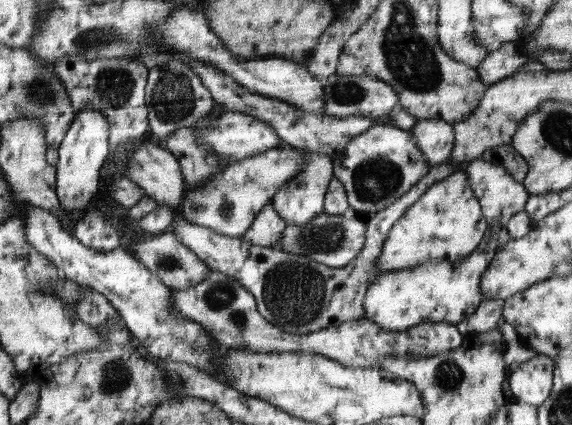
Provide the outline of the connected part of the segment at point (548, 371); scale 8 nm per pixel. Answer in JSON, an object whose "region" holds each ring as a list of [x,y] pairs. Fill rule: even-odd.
{"region":[[[544,354],[520,363],[508,381],[515,400],[536,407],[547,401],[553,388],[554,366],[553,358]]]}

